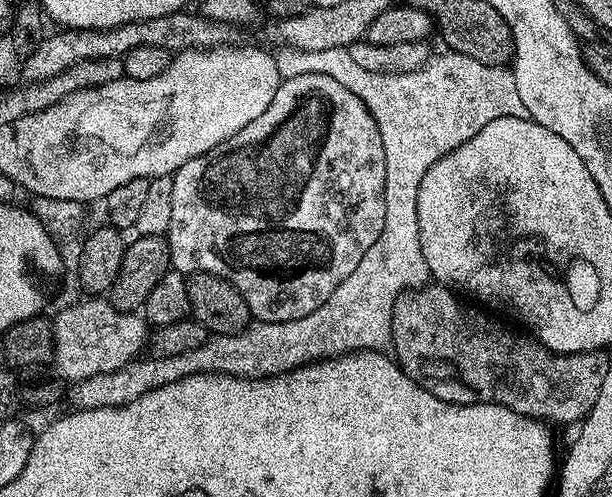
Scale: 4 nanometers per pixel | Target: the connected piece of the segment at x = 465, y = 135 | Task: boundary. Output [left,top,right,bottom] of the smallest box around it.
[69,46,528,409]

